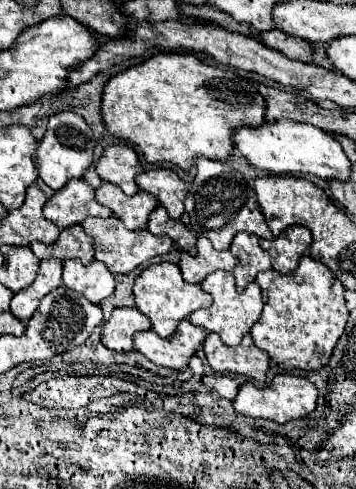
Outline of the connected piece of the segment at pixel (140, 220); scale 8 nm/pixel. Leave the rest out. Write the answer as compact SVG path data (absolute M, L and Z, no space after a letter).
M106 182L96 190L96 200L108 206L128 230L144 230L148 226L148 214L158 206L158 200L148 192L126 196L118 186Z

